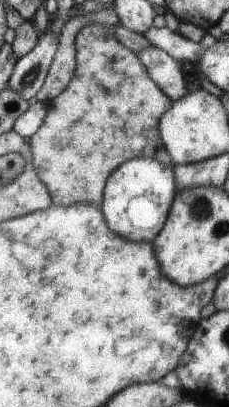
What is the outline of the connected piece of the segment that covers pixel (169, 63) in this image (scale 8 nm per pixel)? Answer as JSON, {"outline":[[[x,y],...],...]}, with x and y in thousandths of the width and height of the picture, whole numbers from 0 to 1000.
{"outline":[[[659,111],[594,135],[633,160],[651,189],[712,219],[747,246],[786,243],[821,229],[808,216],[808,194],[799,194],[799,160],[738,130]]]}

